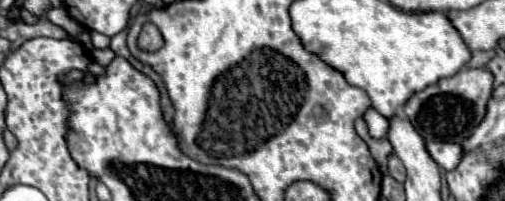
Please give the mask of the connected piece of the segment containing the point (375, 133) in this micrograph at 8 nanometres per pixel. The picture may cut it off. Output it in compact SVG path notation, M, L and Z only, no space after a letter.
M370 108L370 110L364 114L364 118L366 118L366 124L368 124L370 136L374 138L382 138L383 136L386 136L388 120L386 120L382 114L378 114L374 108Z

